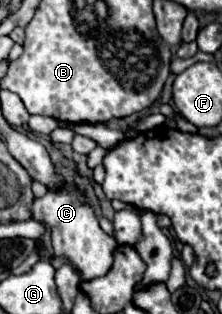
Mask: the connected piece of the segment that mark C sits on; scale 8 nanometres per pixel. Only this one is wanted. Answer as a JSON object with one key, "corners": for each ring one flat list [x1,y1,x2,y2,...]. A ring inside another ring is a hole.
{"corners":[[66,182,62,188,48,190,42,198,36,198,32,204,32,218,46,222,51,230,54,257,68,258,68,262,82,272,82,280,104,276,112,268,112,252,116,250,118,242,100,228,94,208,86,202,84,192,76,184]]}

